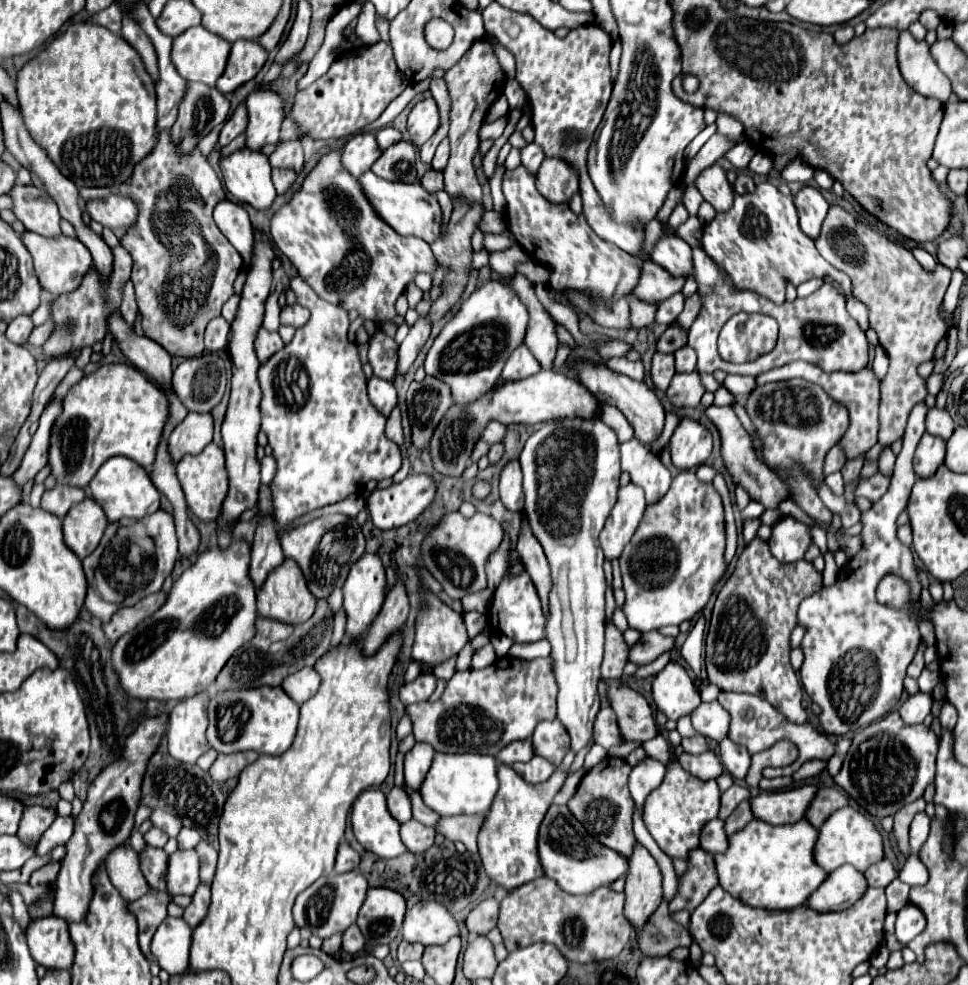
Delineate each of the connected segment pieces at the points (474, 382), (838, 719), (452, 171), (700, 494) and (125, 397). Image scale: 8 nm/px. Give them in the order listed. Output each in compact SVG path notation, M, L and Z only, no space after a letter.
M488 279L460 305L458 313L446 323L428 351L424 369L428 375L450 385L456 403L466 405L498 383L506 359L518 345L524 343L526 325L528 309L510 287L510 281L506 279L504 285L500 279Z
M918 403L910 413L904 447L896 457L890 487L880 501L860 515L862 549L840 569L838 581L832 587L822 587L818 593L806 597L798 609L798 621L808 627L802 639L802 651L806 657L800 669L800 679L808 697L822 707L820 723L824 731L836 737L854 733L858 727L866 727L894 709L904 691L902 681L906 669L922 639L918 617L908 609L892 609L878 603L876 587L882 577L898 575L910 587L910 601L920 601L922 583L918 579L914 555L910 547L898 541L896 519L908 507L910 491L918 479L912 469L912 457L926 431L926 413L928 409L924 403Z
M478 39L472 43L470 51L466 51L466 55L450 71L444 73L444 81L452 99L450 131L448 131L452 153L444 169L444 191L450 197L464 197L464 199L470 199L470 203L476 203L476 201L482 201L482 189L476 179L472 157L474 157L474 151L478 151L478 143L480 143L478 131L482 127L482 119L488 107L494 103L494 99L498 99L502 91L504 71L492 51L492 45L486 39Z
M694 469L682 471L672 479L670 491L660 503L646 509L634 539L620 557L626 591L622 611L628 625L646 633L692 619L706 607L716 583L728 569L724 549L724 507L718 491L712 483L700 481Z
M104 365L94 373L84 375L84 379L70 389L70 393L64 397L64 411L58 417L58 423L54 425L52 437L50 437L50 467L52 475L58 483L76 485L76 487L88 487L96 471L104 461L116 455L124 455L128 459L134 459L142 467L150 469L154 465L154 455L158 449L158 443L162 441L162 433L166 427L166 421L170 417L170 401L164 395L164 391L150 381L146 375L142 375L132 365Z

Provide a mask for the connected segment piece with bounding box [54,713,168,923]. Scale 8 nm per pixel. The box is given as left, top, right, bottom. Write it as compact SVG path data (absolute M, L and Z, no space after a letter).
M162 713L158 717L146 717L126 739L126 747L122 749L120 757L114 763L106 765L100 771L100 775L92 781L84 807L76 817L74 835L66 843L66 855L60 861L60 873L54 883L54 915L66 919L68 923L78 921L82 919L82 915L86 915L88 899L94 893L92 873L98 867L98 863L110 851L114 851L114 847L118 847L130 837L130 831L134 829L134 813L140 805L140 787L146 773L146 763L150 761L150 755L156 753L162 737L166 735L166 729L168 713Z

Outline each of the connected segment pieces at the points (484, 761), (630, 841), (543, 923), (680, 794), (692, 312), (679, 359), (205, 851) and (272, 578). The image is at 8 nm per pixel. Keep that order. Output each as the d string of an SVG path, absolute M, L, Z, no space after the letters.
M434 753L432 767L426 773L420 795L426 807L436 811L438 815L486 815L494 795L498 791L498 777L496 777L496 761L490 755L448 755L448 753Z
M606 757L598 765L594 765L584 779L580 781L574 797L568 801L568 809L572 815L586 827L586 831L608 849L620 853L622 857L632 855L632 845L636 843L632 831L632 809L634 801L628 791L628 775L630 765L620 757Z
M546 877L506 893L500 905L498 929L508 951L542 941L556 945L570 963L592 963L618 957L632 935L632 927L624 917L624 893L600 887L590 895L570 895Z
M670 757L662 783L646 797L644 823L658 847L672 859L686 859L686 855L698 847L700 829L706 821L716 819L720 807L720 789L716 781L694 779L678 765L678 759Z
M692 295L690 299L686 299L684 311L682 311L682 315L678 315L676 323L678 323L680 327L690 329L690 325L692 325L694 319L698 317L698 311L700 311L700 299L698 299L698 295Z
M682 347L676 353L676 371L678 373L690 373L696 369L696 351L692 347Z
M202 841L196 847L196 853L200 857L200 881L210 887L212 885L212 879L214 879L214 871L216 871L218 851L214 847L210 847L206 841Z
M284 559L282 565L278 565L274 571L268 573L266 581L258 589L258 615L266 619L276 619L276 621L294 625L310 619L310 615L314 613L314 607L316 607L316 599L310 593L306 579L294 559Z

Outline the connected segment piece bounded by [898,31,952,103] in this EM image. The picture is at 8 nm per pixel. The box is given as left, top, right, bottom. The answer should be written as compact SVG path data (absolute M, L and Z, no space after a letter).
M900 31L898 39L898 65L906 83L924 97L938 97L942 103L952 93L951 82L938 71L934 59L930 59L926 41L916 41L910 31Z

